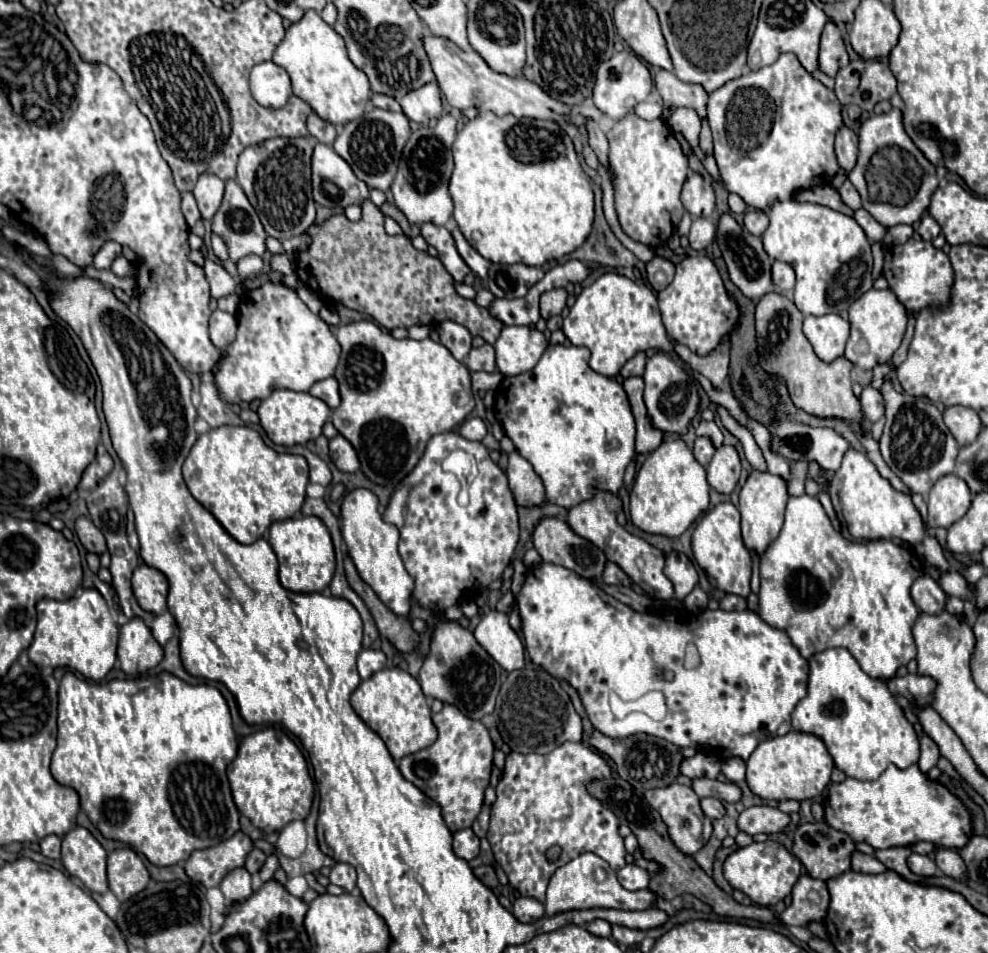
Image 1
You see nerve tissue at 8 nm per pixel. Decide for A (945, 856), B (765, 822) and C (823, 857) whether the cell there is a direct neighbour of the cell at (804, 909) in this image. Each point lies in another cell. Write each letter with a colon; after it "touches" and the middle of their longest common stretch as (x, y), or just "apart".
A: apart
B: apart
C: touches (815, 878)

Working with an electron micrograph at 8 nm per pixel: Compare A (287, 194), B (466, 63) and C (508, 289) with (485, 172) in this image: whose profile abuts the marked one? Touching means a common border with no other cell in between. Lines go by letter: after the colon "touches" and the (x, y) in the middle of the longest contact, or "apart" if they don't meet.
A: apart
B: touches (523, 117)
C: touches (516, 263)

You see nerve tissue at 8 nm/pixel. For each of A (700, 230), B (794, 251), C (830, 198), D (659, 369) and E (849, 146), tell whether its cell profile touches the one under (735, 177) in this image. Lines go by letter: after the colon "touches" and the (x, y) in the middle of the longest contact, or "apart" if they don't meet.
A: apart
B: touches (777, 201)
C: touches (808, 188)
D: apart
E: touches (834, 149)

